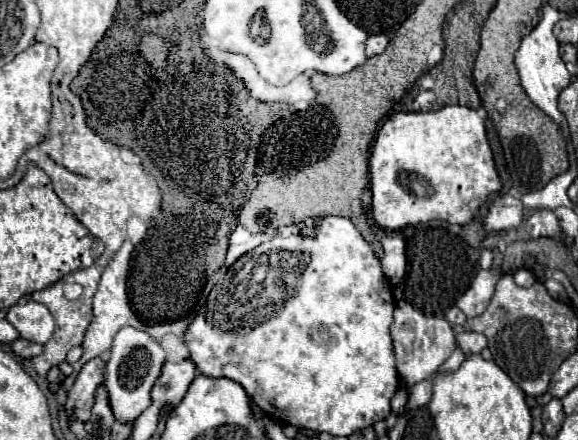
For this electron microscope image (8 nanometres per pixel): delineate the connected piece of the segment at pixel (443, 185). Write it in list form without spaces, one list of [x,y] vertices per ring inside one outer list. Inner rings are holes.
[[[445,106],[433,112],[397,112],[389,116],[373,142],[369,176],[373,194],[371,212],[375,222],[385,230],[401,230],[429,220],[447,220],[449,224],[465,226],[477,216],[489,194],[501,192],[501,180],[495,170],[483,118],[465,106]]]

